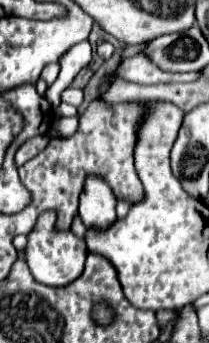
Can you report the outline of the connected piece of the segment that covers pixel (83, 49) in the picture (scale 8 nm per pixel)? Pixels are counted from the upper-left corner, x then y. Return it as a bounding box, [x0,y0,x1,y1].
[45,41,92,108]

